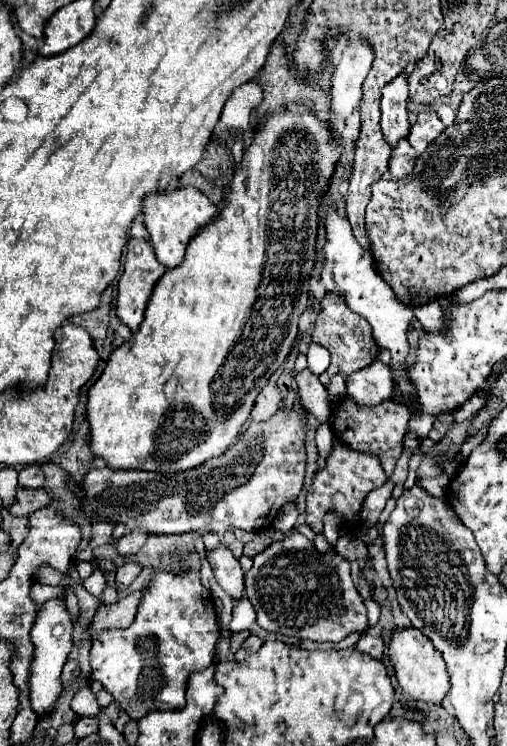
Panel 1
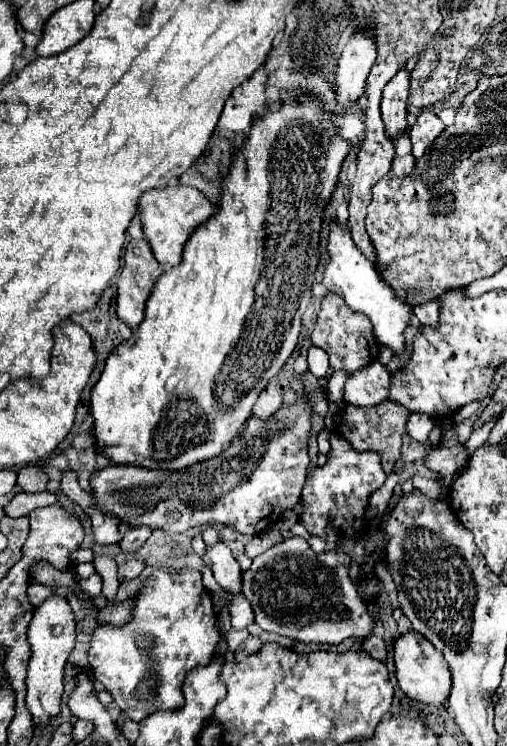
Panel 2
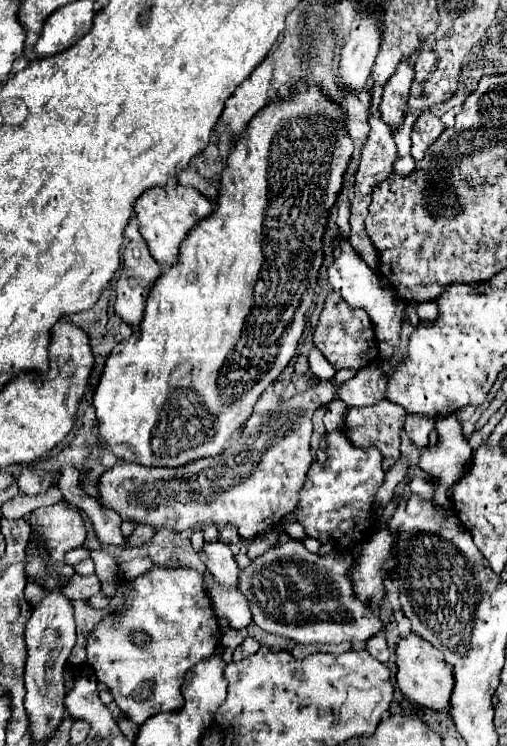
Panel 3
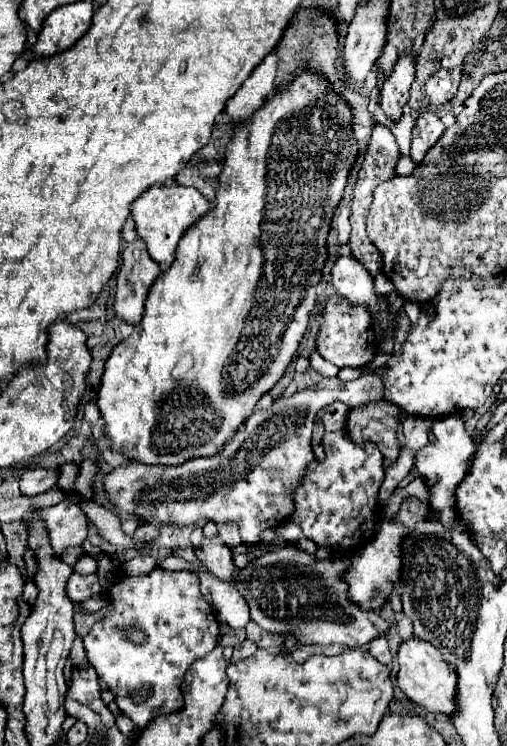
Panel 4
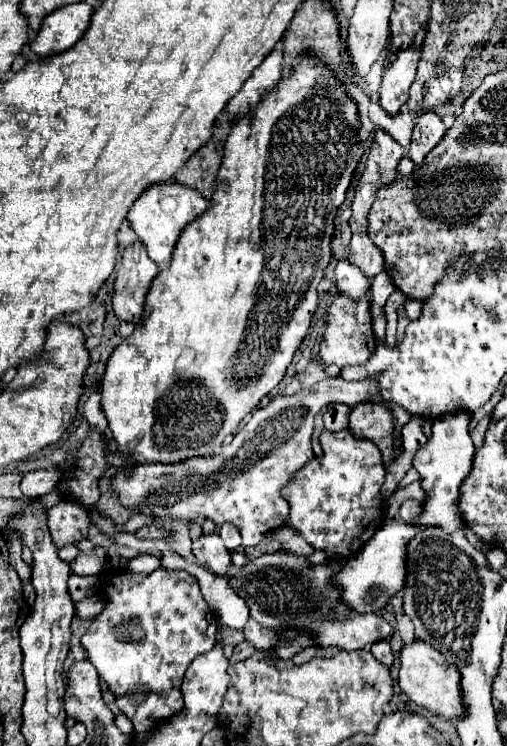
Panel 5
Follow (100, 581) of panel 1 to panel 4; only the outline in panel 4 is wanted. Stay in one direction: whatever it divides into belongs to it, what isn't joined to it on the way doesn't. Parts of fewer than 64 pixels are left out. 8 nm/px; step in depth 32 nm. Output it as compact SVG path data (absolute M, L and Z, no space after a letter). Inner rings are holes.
M72 574L68 580L68 596L72 602L84 602L92 594L98 592L98 576L82 576L82 574Z

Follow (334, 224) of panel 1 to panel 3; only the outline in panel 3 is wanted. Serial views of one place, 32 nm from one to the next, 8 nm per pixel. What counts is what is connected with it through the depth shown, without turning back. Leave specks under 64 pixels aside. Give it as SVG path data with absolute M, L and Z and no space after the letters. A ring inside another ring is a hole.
M336 240L336 248L338 250L334 252L334 262L328 268L328 286L334 292L338 292L352 308L364 308L368 312L378 340L396 346L400 342L400 328L402 328L406 306L396 304L396 300L392 298L392 290L380 286L376 272L368 268L368 264L354 252L348 240Z

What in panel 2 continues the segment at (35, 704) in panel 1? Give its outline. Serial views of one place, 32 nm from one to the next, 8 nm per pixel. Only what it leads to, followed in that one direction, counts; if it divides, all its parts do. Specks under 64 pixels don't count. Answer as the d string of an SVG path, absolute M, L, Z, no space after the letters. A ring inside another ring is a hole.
M50 596L46 598L36 610L28 624L28 644L30 644L30 660L28 660L28 674L26 674L26 708L32 714L34 728L46 728L54 718L60 716L60 704L64 694L64 666L68 656L76 644L76 622L74 612L66 598Z

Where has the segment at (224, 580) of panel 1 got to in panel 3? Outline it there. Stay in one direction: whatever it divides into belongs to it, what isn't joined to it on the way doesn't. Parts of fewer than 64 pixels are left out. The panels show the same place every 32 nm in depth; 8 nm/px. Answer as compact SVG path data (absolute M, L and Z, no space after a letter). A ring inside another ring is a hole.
M220 540L206 542L200 552L200 558L220 584L238 584L240 568L236 566L236 560L234 560L228 544L224 544Z

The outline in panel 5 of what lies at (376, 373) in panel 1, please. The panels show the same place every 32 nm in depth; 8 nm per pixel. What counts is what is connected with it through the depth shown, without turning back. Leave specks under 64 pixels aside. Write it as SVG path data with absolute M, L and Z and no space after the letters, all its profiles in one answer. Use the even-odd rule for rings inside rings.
M326 378L314 384L312 388L300 390L292 396L274 396L266 408L254 410L248 424L236 434L234 442L222 446L220 454L190 458L190 460L182 460L180 464L136 464L130 470L118 470L116 478L112 480L114 492L120 494L120 502L126 508L138 506L142 514L154 514L156 518L162 520L168 516L184 522L210 518L216 526L222 526L224 522L232 522L240 530L242 548L254 548L268 532L284 526L284 522L288 520L288 502L280 496L280 490L314 456L310 444L314 416L334 400L340 400L348 406L356 406L360 402L366 402L368 396L372 394L378 394L376 380L346 382L342 378Z

